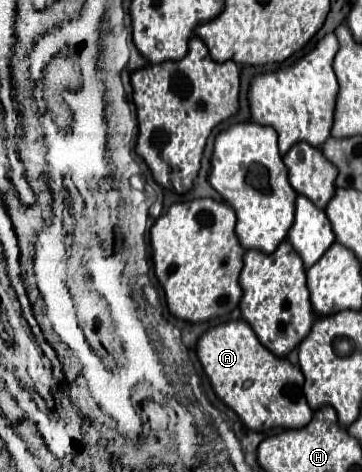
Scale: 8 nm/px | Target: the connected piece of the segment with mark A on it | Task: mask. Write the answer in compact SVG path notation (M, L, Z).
M226 322L208 330L198 342L198 358L208 374L214 392L242 418L250 430L270 428L302 428L312 420L312 408L304 398L304 374L284 358L268 352L242 322Z

